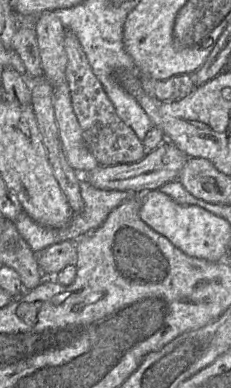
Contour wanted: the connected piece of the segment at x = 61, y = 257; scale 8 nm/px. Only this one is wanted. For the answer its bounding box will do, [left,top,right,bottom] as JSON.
[36,240,76,278]

